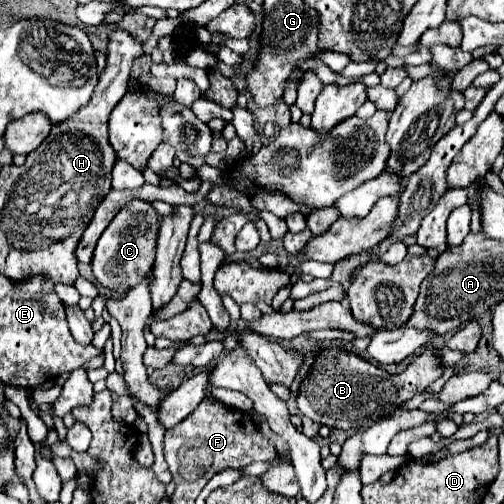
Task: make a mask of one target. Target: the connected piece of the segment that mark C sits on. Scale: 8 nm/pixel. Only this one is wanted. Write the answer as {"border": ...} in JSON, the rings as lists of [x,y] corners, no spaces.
{"border":[[[140,199],[128,201],[110,221],[110,225],[106,227],[94,249],[90,267],[98,285],[116,291],[118,295],[126,295],[132,287],[136,287],[142,281],[142,277],[146,277],[154,267],[158,229],[160,229],[160,217],[152,207],[152,203]]]}

